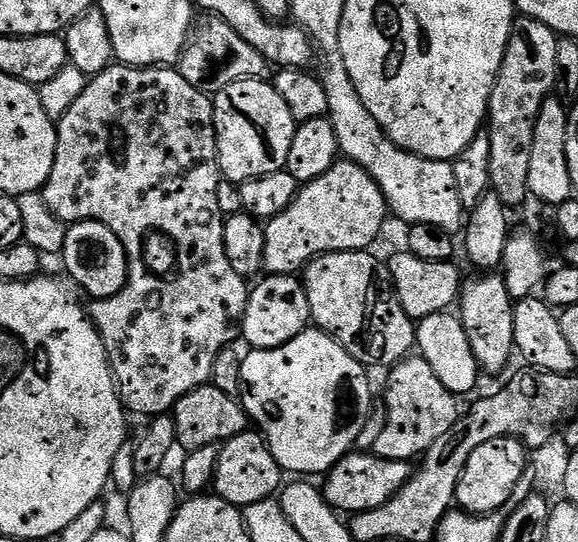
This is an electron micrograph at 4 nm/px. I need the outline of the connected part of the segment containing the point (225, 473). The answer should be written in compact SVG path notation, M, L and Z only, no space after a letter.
M247 429L243 434L237 435L234 439L229 439L225 443L220 444L221 452L219 453L219 461L213 470L212 490L220 495L222 499L229 502L232 507L244 509L255 505L255 501L263 501L264 499L274 498L282 490L283 472L281 467L275 461L275 457L271 453L271 449L265 444L265 436L256 430Z

